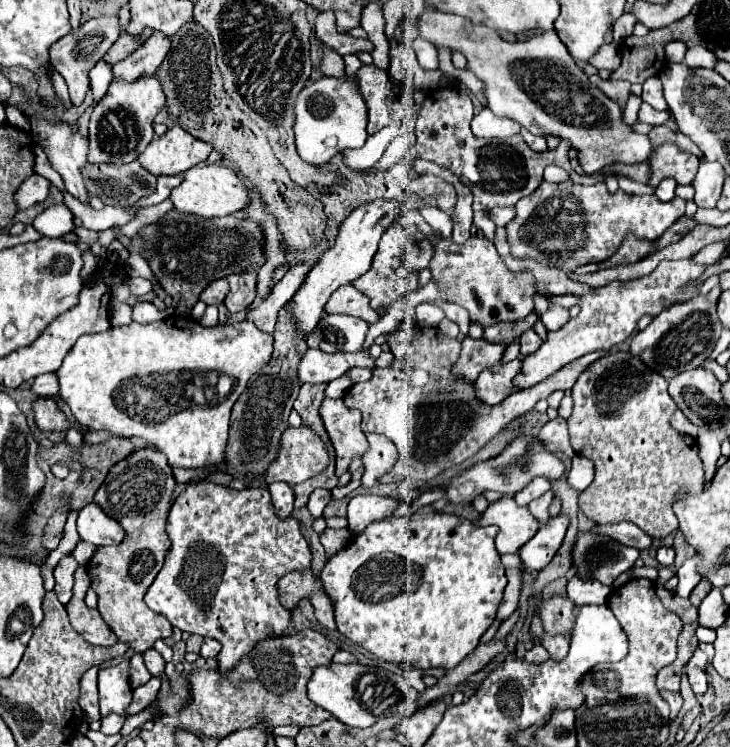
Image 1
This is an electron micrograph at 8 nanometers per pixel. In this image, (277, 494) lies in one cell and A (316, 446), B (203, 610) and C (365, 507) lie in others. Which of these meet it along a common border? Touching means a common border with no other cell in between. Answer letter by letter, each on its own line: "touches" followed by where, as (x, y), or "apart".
A: touches (279, 481)
B: touches (273, 507)
C: apart

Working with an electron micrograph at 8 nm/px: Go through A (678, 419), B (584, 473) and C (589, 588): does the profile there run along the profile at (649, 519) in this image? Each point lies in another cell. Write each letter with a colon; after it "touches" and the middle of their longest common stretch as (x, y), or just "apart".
A: touches (677, 429)
B: touches (594, 469)
C: apart

